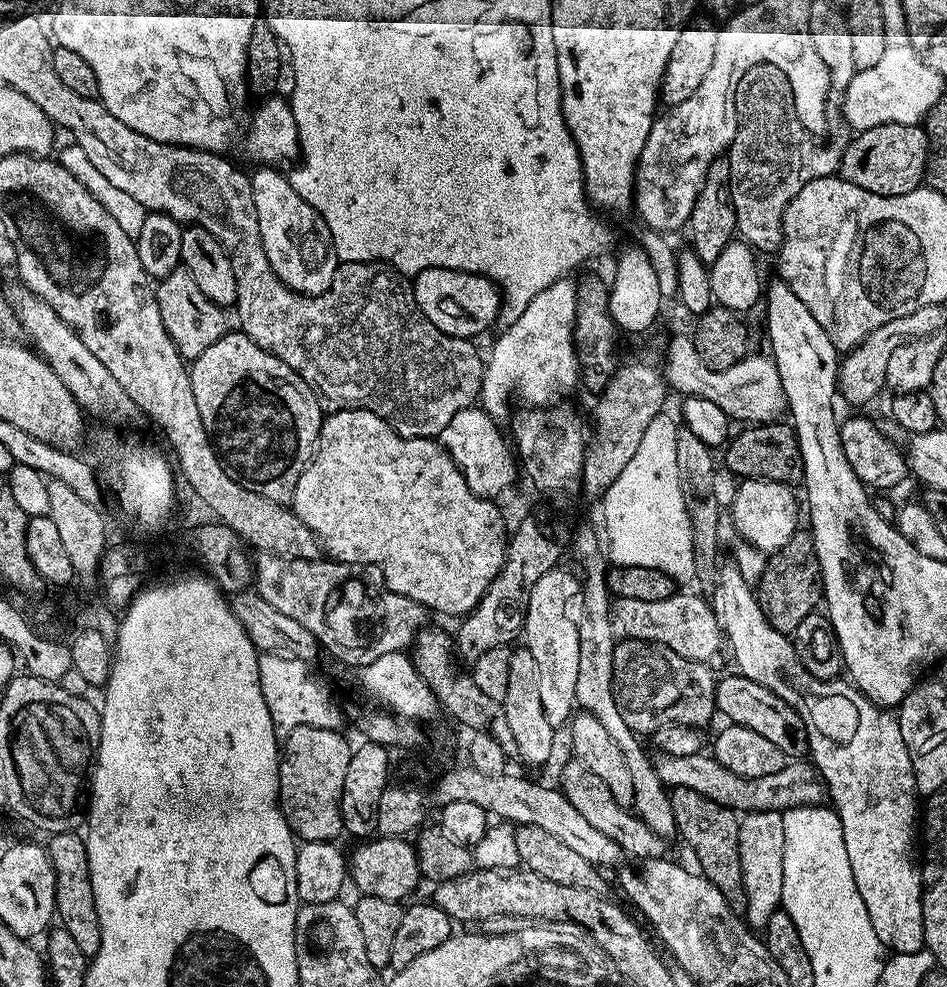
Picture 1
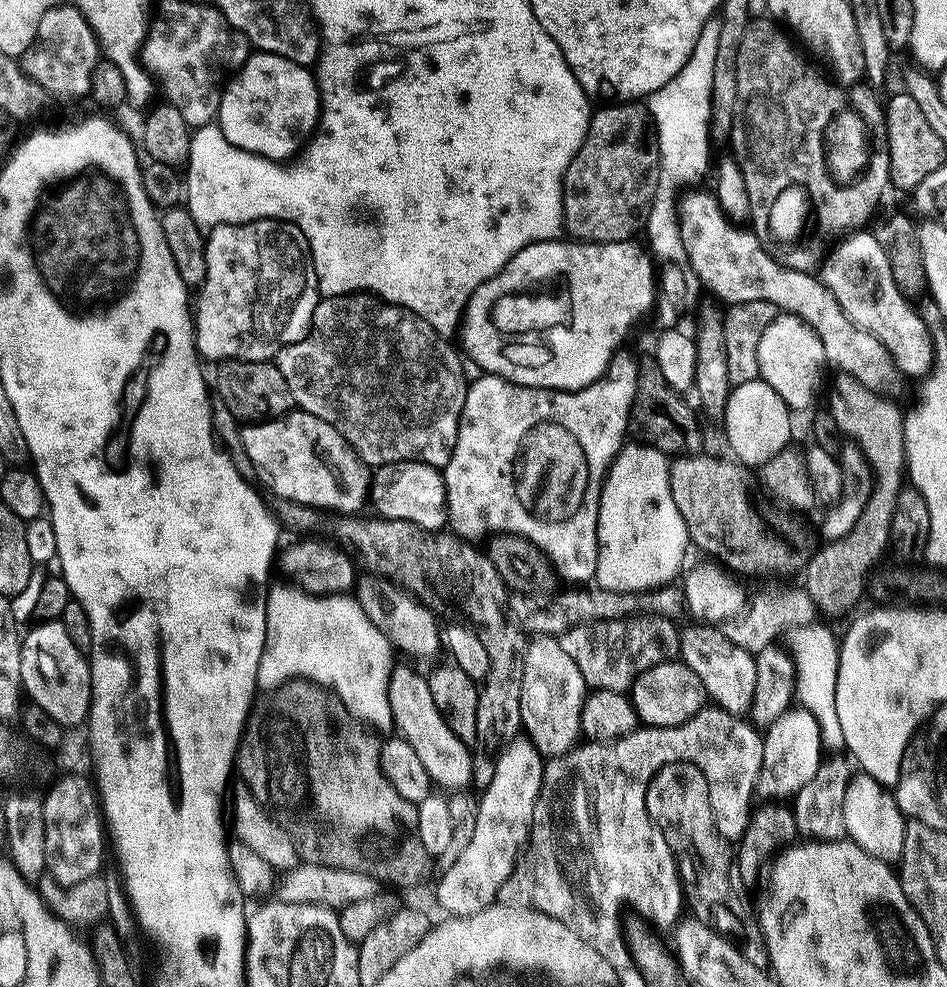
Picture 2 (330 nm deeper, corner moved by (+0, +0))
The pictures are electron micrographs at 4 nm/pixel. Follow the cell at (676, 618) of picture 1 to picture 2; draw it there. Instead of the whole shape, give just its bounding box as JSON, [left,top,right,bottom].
[679,622,756,714]

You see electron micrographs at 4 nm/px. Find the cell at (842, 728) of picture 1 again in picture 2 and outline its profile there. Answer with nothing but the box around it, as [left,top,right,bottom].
[844,775,906,862]

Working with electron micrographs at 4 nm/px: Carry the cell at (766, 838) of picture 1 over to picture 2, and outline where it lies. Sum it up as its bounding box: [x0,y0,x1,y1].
[756,706,822,802]

